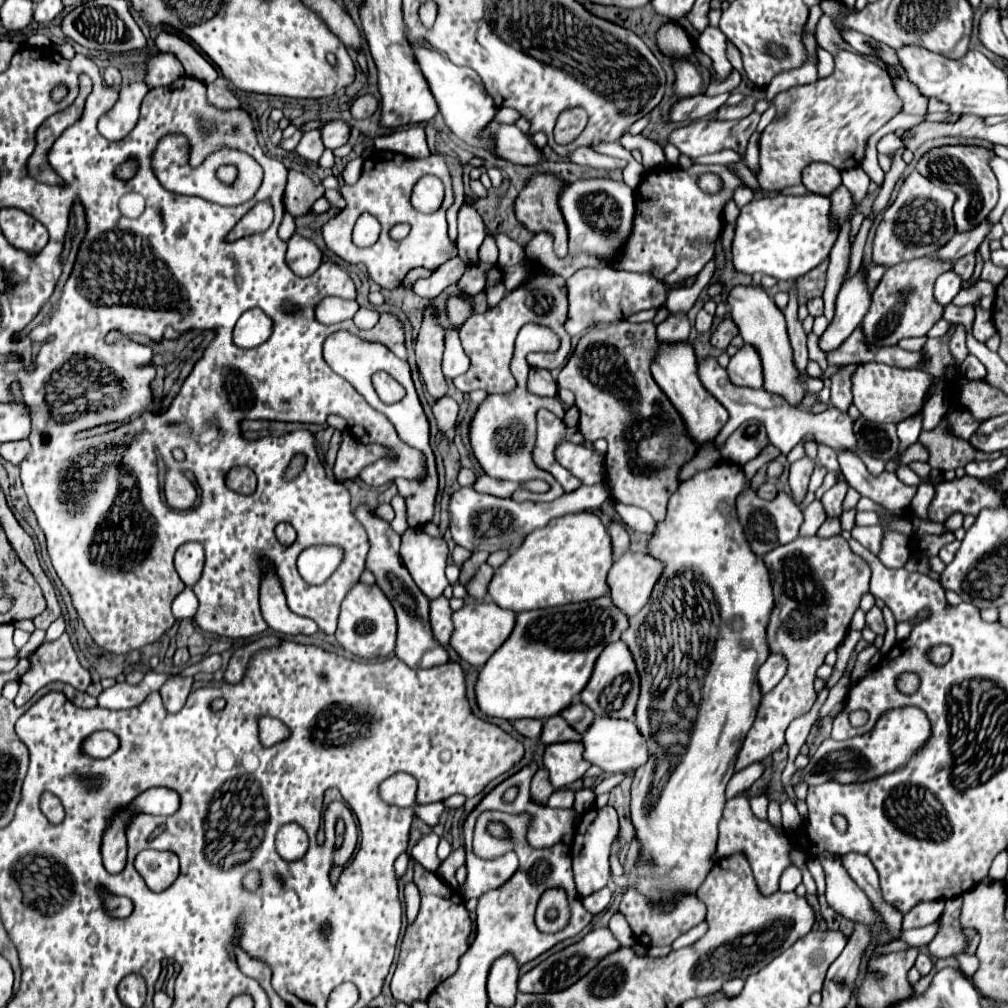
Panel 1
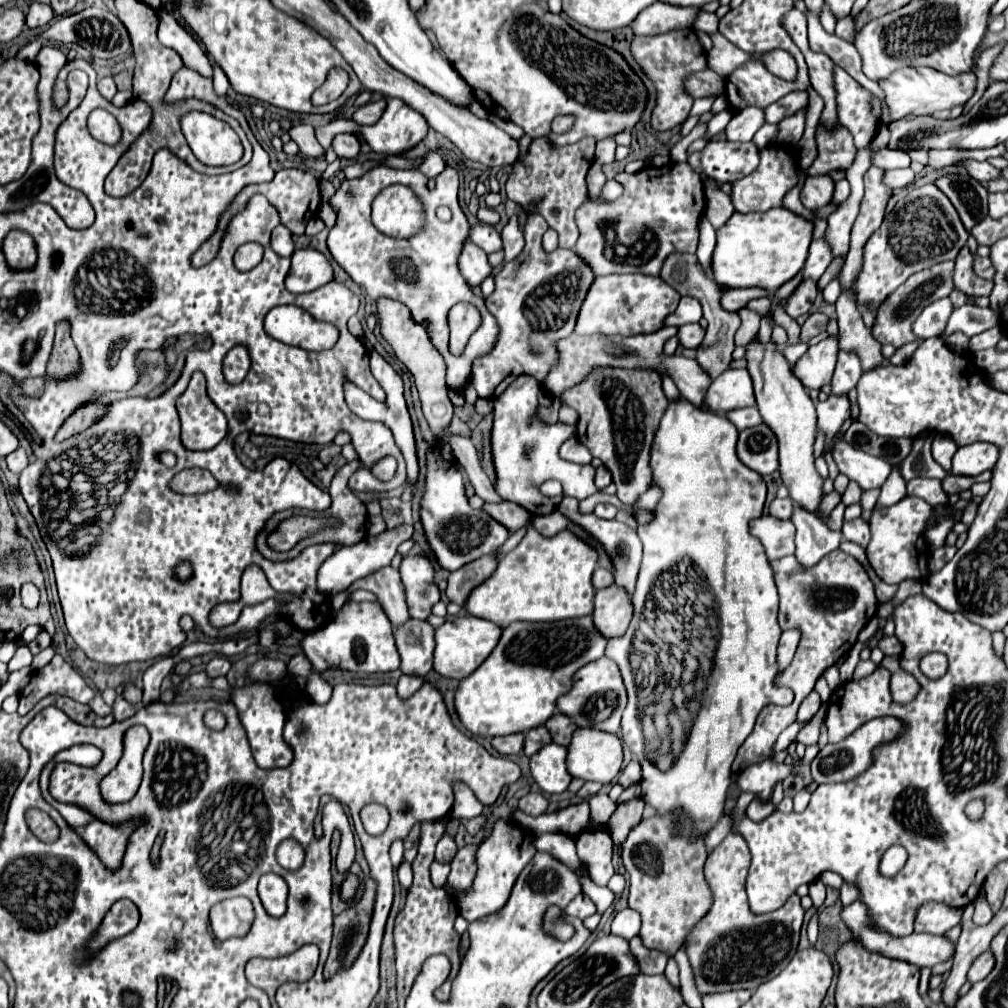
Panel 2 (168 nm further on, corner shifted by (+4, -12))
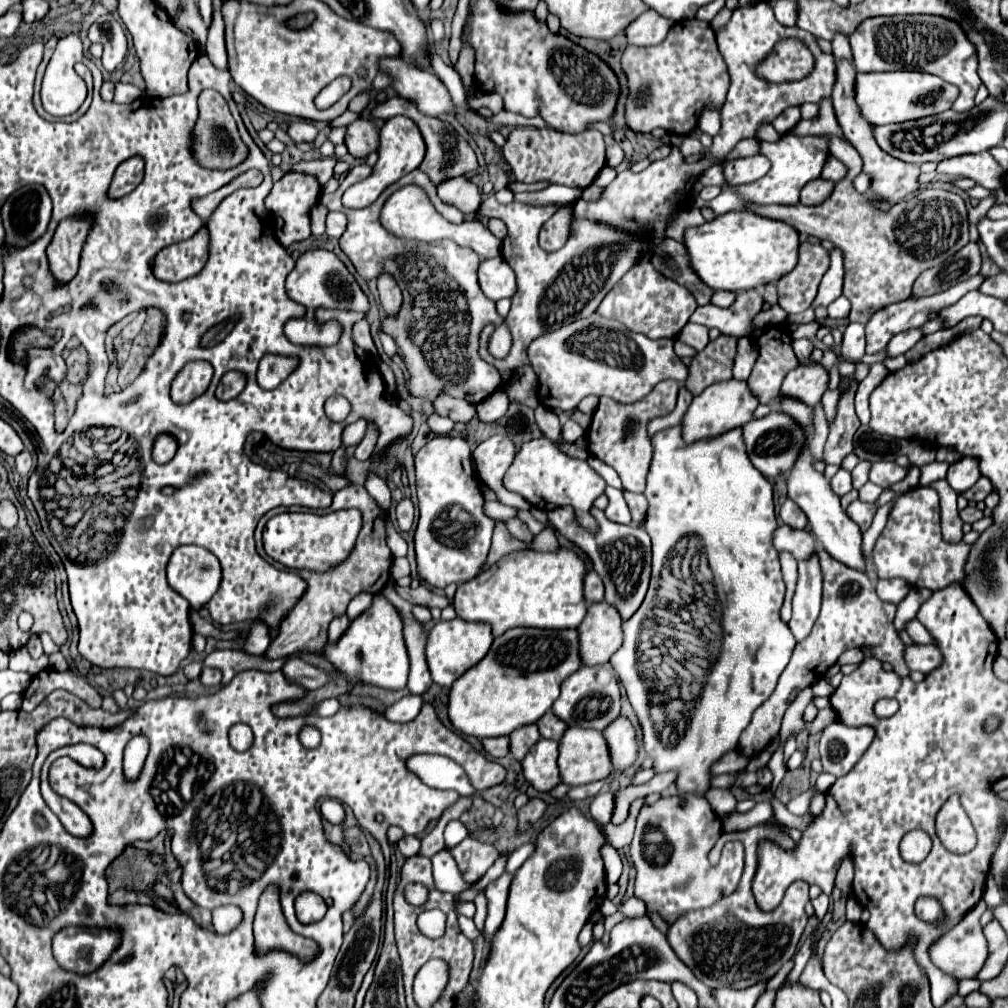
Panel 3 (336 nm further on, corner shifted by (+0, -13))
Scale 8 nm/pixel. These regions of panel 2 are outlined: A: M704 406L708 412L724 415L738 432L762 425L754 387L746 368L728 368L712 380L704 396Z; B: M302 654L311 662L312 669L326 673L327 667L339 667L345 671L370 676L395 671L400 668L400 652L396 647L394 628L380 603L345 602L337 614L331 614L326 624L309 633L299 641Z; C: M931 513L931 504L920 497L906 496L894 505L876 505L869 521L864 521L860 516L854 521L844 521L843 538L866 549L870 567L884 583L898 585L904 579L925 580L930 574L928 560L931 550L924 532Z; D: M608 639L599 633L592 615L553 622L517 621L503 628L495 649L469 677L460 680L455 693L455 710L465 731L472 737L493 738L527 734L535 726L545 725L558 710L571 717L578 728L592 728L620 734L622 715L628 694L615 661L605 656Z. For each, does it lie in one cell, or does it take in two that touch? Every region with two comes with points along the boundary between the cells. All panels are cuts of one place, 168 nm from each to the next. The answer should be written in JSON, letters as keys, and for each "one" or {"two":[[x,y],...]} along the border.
{"A":{"two":[[755,406],[737,407],[722,414]]},"B":"one","C":{"two":[[868,521],[870,538],[866,548]]},"D":{"two":[[604,656],[588,662],[573,676],[570,689],[556,701],[556,709]]}}

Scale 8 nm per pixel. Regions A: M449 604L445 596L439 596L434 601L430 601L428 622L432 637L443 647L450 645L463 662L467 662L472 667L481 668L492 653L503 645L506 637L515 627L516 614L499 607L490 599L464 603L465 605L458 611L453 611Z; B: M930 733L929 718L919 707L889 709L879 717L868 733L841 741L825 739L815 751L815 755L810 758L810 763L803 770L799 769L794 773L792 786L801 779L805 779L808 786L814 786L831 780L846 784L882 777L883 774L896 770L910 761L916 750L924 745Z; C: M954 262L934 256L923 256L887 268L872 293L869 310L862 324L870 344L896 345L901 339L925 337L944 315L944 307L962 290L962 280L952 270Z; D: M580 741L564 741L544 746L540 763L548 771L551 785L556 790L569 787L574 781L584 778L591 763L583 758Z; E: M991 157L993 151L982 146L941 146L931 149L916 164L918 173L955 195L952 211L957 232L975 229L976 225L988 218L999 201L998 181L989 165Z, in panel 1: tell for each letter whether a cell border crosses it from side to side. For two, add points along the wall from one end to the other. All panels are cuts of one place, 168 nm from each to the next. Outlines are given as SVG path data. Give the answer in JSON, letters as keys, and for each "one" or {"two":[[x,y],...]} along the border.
{"A":{"two":[[454,611],[450,615],[452,629],[448,639],[449,644]]},"B":"one","C":{"two":[[951,270],[943,272],[934,281],[931,290],[934,300],[943,307]]},"D":"one","E":"one"}

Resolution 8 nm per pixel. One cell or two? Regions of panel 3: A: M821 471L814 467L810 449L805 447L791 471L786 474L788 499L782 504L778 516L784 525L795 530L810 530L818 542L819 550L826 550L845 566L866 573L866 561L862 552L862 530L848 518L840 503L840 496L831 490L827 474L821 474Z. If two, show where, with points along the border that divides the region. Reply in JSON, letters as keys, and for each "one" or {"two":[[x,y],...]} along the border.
{"A":{"two":[[788,499],[807,518],[809,529]]}}

